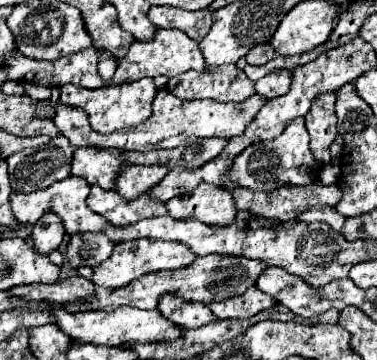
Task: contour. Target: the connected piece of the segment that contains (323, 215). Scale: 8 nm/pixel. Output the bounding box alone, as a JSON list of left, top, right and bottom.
[297,207,345,231]

